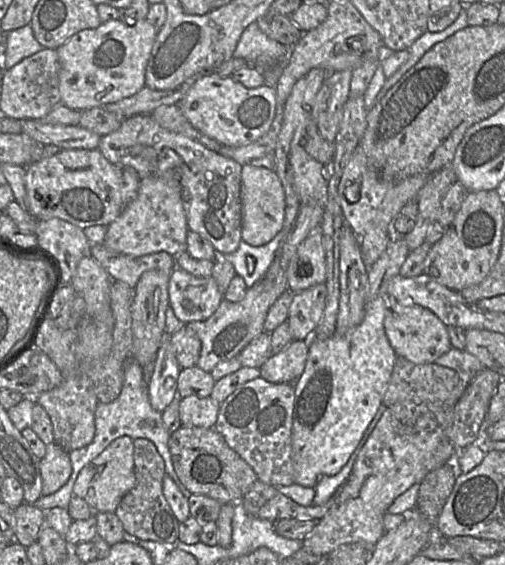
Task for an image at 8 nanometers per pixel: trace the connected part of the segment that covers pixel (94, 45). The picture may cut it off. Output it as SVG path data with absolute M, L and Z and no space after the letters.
M116 19L71 36L57 50L61 103L83 111L130 97L145 87L147 63L158 29L146 19L129 26Z

